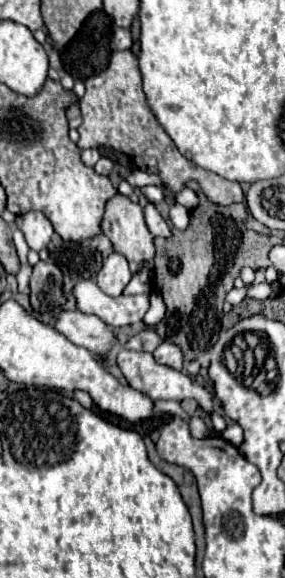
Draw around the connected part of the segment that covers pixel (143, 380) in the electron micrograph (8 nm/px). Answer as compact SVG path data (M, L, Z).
M121 349L117 353L117 365L119 365L123 377L127 379L127 383L131 383L131 387L135 387L137 391L147 393L151 399L177 399L177 401L183 401L187 397L193 397L211 415L213 429L215 431L223 431L225 429L225 425L227 425L225 419L219 417L219 415L213 415L213 397L211 397L211 393L203 385L195 383L189 375L185 375L181 371L175 371L171 367L165 367L165 365L155 363L153 355L151 353L143 353L143 351L127 351L127 349Z

